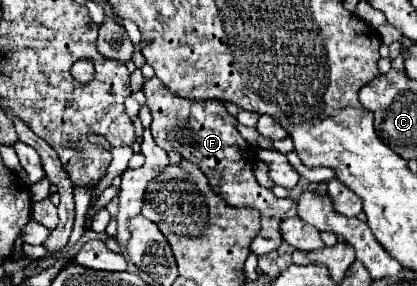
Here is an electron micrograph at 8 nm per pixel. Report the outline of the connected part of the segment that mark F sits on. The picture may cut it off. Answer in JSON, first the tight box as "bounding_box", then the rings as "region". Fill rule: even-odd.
{"bounding_box":[143,76,293,256],"region":[[[153,76],[143,84],[143,92],[147,96],[147,106],[153,116],[151,134],[155,142],[163,150],[167,152],[175,150],[185,160],[199,166],[203,174],[209,178],[209,184],[213,186],[213,190],[229,206],[251,206],[261,212],[261,230],[251,240],[253,254],[259,256],[259,254],[269,254],[277,250],[283,242],[279,226],[285,218],[285,212],[293,206],[293,200],[277,198],[273,196],[271,190],[257,184],[253,176],[255,152],[237,132],[237,118],[225,110],[225,104],[221,100],[205,100],[205,102],[191,104],[185,98],[177,98],[163,86],[163,82],[157,76]],[[191,106],[193,106],[193,114],[191,114]]]}

